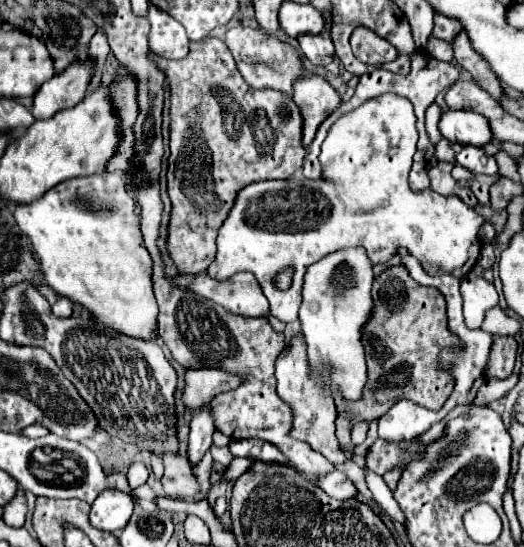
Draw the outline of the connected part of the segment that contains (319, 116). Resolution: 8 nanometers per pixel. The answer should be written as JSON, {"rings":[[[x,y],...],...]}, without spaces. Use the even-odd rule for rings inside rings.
{"rings":[[[306,75],[294,83],[292,99],[300,107],[304,127],[302,127],[302,145],[308,147],[314,141],[314,135],[320,123],[342,105],[342,97],[334,87],[320,75]]]}

